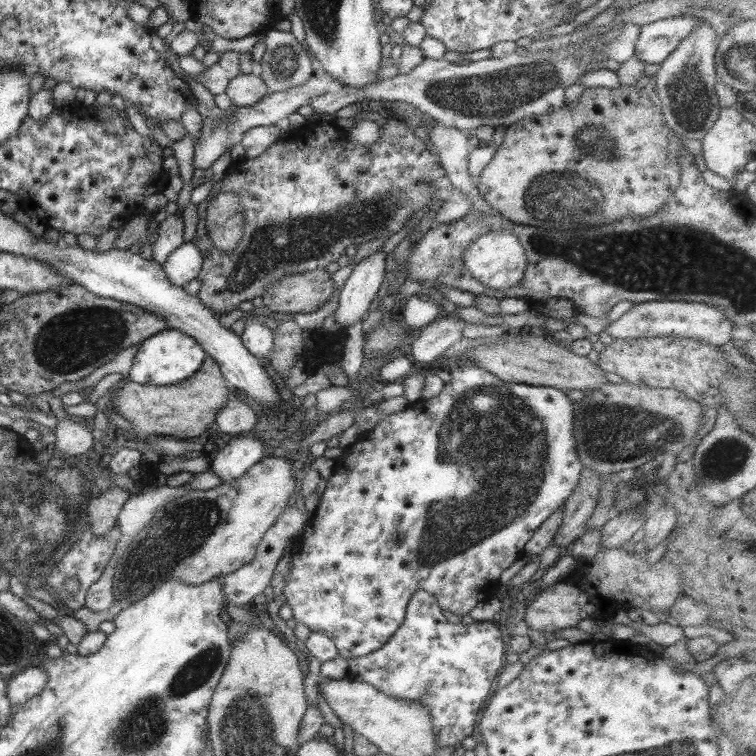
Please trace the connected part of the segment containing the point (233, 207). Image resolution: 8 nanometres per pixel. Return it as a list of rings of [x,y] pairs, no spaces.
[[[220,191],[205,201],[200,209],[205,221],[205,235],[220,252],[230,252],[241,239],[244,210],[236,194]]]

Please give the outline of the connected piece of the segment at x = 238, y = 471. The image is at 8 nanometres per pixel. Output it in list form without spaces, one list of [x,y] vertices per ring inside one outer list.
[[[253,434],[235,435],[218,450],[211,461],[210,470],[219,476],[222,482],[239,478],[247,468],[262,459],[266,446]]]

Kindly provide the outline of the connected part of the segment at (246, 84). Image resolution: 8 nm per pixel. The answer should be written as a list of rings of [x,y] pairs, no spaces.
[[[239,73],[229,80],[224,93],[229,97],[230,104],[248,107],[255,101],[261,100],[261,97],[269,93],[269,90],[259,76]]]

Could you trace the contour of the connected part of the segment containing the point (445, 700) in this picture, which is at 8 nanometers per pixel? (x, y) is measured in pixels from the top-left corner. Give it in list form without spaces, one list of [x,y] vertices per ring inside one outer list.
[[[419,589],[415,591],[406,604],[403,622],[389,637],[389,640],[367,653],[347,660],[349,678],[354,681],[363,681],[379,689],[381,693],[394,700],[419,704],[426,709],[430,717],[432,734],[438,748],[451,747],[473,732],[475,714],[489,694],[489,688],[499,671],[505,665],[503,640],[501,633],[492,621],[474,621],[470,625],[449,623],[445,614],[439,609],[436,598]]]

